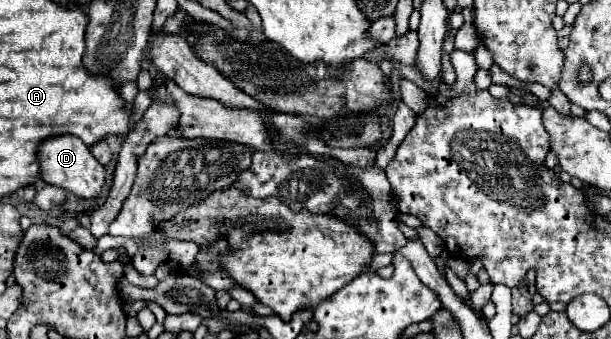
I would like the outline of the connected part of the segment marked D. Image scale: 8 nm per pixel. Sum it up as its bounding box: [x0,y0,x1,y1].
[42,138,106,200]

